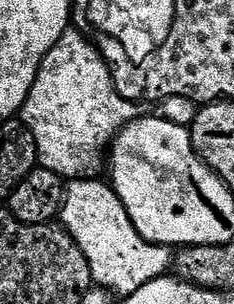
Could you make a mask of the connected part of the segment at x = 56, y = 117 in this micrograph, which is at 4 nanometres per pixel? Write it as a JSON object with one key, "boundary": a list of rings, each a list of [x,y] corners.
{"boundary":[[[66,32],[60,36],[41,53],[42,61],[34,72],[34,81],[22,100],[22,120],[34,139],[34,152],[38,155],[37,167],[47,168],[58,178],[78,178],[85,173],[82,171],[85,170],[86,163],[97,154],[102,136],[108,132],[117,133],[123,125],[137,120],[143,115],[144,108],[133,104],[133,99],[126,99],[117,93],[107,61],[104,56],[102,60],[101,54],[98,53],[101,51],[85,35],[82,37],[78,32]]]}

